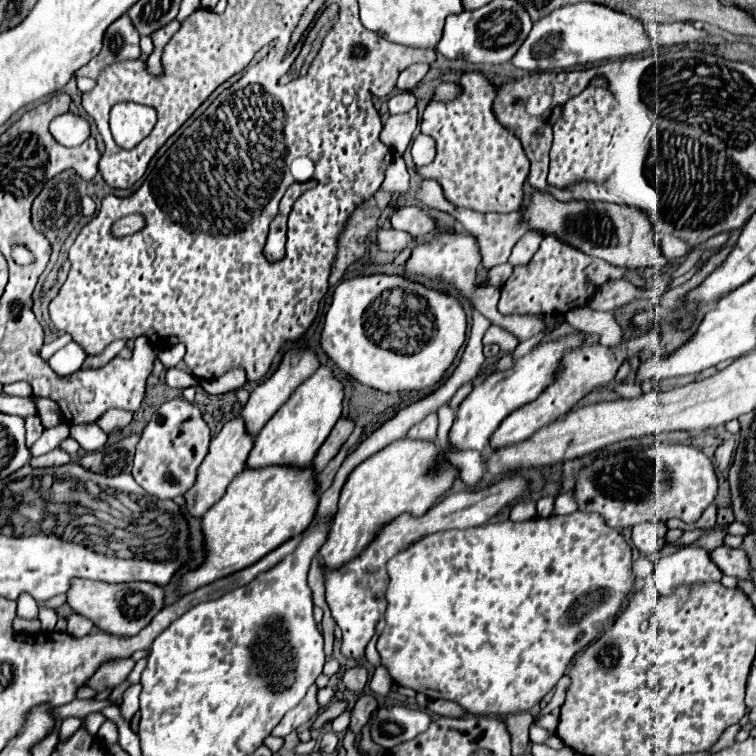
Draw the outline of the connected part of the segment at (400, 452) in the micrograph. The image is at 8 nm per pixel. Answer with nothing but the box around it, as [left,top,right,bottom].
[318,438,458,570]

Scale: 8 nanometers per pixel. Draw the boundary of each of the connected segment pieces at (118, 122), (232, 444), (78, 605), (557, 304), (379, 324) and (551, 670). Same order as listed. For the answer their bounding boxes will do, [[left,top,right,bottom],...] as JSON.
[[110,102,156,148],[186,418,254,516],[68,580,164,636],[500,236,626,314],[320,274,466,392],[378,512,634,716]]

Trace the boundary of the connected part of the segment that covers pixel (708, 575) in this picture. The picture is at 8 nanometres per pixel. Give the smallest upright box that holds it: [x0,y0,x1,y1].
[654,546,720,594]

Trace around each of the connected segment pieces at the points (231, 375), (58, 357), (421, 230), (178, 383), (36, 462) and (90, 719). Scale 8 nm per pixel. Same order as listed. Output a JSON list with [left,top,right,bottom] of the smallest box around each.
[[200,368,246,394],[48,342,86,376],[390,208,434,238],[164,366,199,389],[30,448,70,468],[82,714,106,736]]

